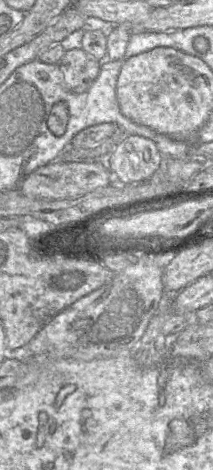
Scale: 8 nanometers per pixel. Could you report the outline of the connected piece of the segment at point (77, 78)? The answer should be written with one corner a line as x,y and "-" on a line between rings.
82,48
66,50
58,63
64,77
64,85
71,92
85,92
98,77
101,62

